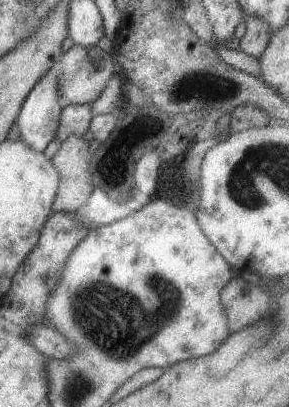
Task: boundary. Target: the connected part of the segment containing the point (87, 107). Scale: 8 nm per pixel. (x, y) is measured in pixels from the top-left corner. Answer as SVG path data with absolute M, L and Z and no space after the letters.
M73 104L64 107L60 115L57 139L62 142L73 134L84 137L89 136L93 116L91 104Z

